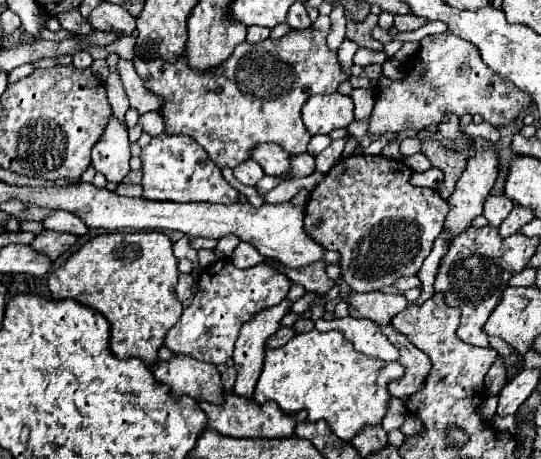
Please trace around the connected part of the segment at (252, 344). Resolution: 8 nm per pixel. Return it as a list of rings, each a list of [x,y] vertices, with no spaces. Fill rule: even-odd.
[[[285,298],[281,304],[253,314],[253,318],[241,326],[239,338],[235,342],[235,352],[233,352],[233,360],[237,368],[237,380],[233,390],[239,396],[251,398],[253,386],[263,368],[265,342],[269,336],[275,334],[275,330],[281,324],[281,318],[291,310],[291,304],[293,302]]]

